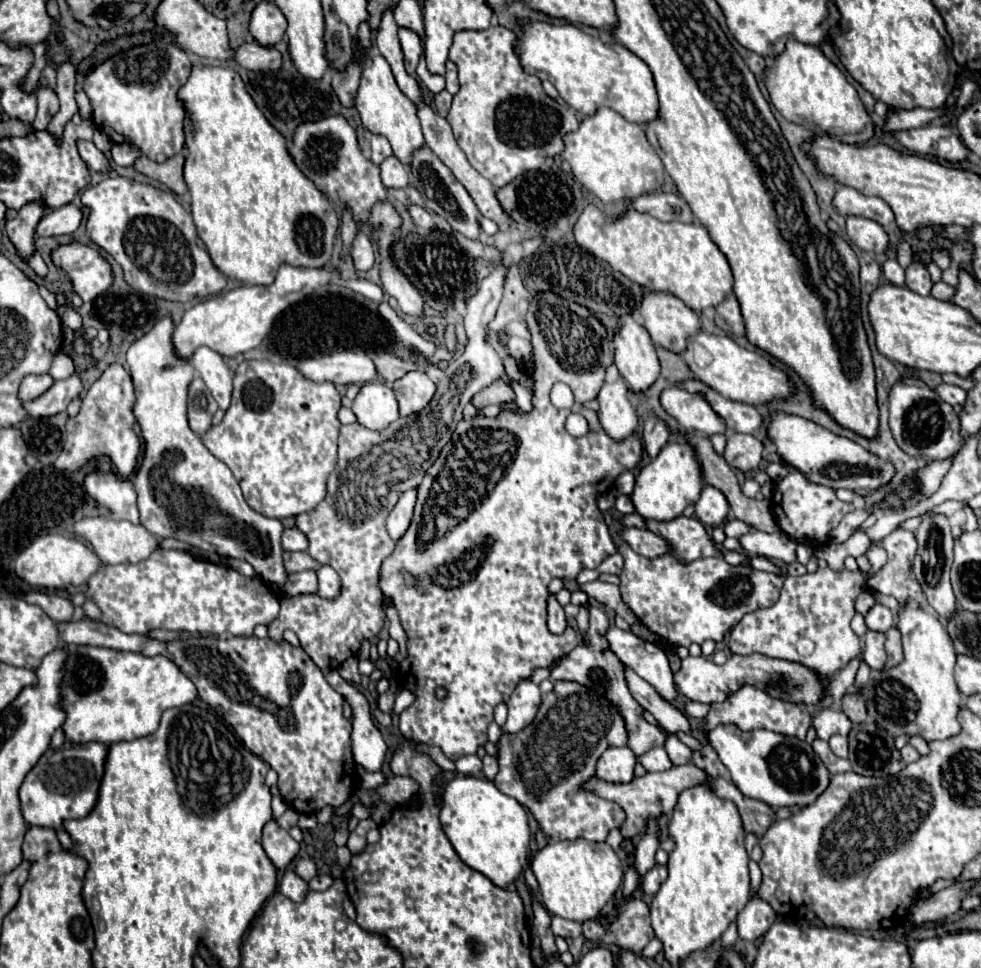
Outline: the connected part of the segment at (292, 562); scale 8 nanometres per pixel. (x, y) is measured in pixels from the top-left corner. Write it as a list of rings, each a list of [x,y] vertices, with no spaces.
[[[284,552],[286,572],[302,572],[302,570],[318,570],[322,564],[314,560],[308,552]]]

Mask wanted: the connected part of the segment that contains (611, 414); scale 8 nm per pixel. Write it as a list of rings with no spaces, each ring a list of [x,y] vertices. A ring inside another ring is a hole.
[[[622,376],[616,382],[606,382],[598,394],[600,422],[612,438],[626,438],[638,428],[638,414],[630,400],[630,390]]]

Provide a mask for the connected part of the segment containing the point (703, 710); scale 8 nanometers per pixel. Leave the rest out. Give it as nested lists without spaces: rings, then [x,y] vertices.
[[[686,702],[686,706],[684,706],[684,712],[688,714],[688,716],[692,716],[692,718],[704,718],[706,714],[708,714],[708,704],[700,704],[700,702]]]

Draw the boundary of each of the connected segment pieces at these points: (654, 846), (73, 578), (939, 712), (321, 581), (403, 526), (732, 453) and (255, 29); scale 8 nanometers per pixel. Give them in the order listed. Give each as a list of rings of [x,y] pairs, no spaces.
[[[650,818],[648,824],[646,824],[646,832],[644,836],[640,838],[640,842],[636,844],[636,852],[634,852],[634,868],[638,872],[638,876],[642,878],[650,868],[656,866],[656,860],[654,860],[654,854],[660,846],[660,826],[658,826],[658,820]]]
[[[44,534],[36,538],[28,548],[24,548],[24,552],[18,554],[18,558],[14,560],[14,572],[30,586],[64,588],[64,584],[80,586],[88,582],[88,578],[92,576],[92,572],[96,572],[96,568],[100,568],[100,564],[102,562],[98,560],[98,556],[80,540],[66,538],[60,534]]]
[[[906,600],[896,616],[896,628],[902,634],[904,660],[896,668],[882,672],[872,684],[868,694],[868,712],[892,736],[918,734],[924,740],[946,740],[956,736],[960,732],[960,724],[956,720],[960,710],[960,690],[954,682],[954,644],[938,616],[924,612],[914,600]]]
[[[322,566],[316,574],[318,574],[318,594],[326,600],[334,600],[342,588],[340,576],[336,574],[336,570],[330,566]]]
[[[406,490],[400,494],[398,504],[394,506],[394,510],[388,516],[388,534],[394,542],[398,542],[404,532],[410,526],[412,520],[412,512],[414,512],[414,504],[416,504],[416,490]]]
[[[728,432],[726,438],[728,444],[724,458],[728,460],[728,464],[732,464],[732,468],[738,468],[742,472],[756,470],[762,460],[764,444],[752,434],[740,434],[740,432]]]
[[[260,2],[250,20],[250,34],[260,46],[274,46],[284,38],[286,18],[272,2]]]

